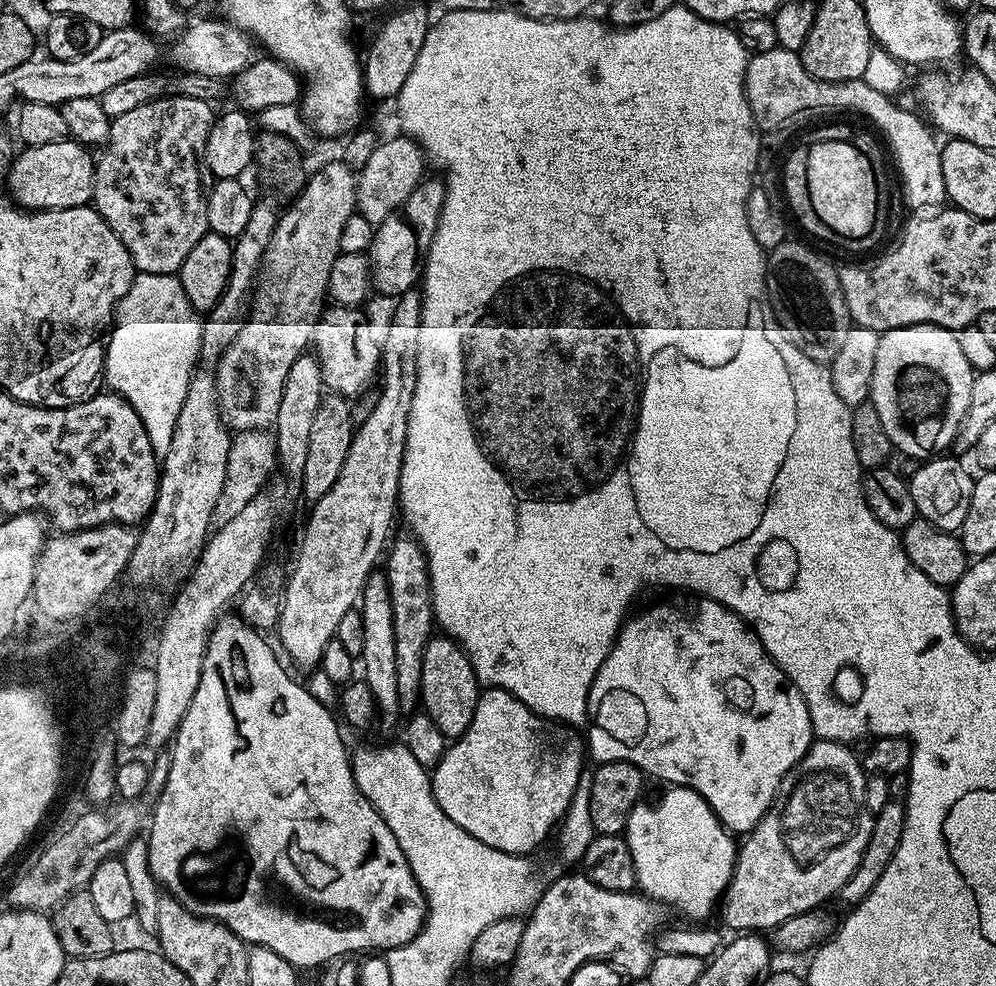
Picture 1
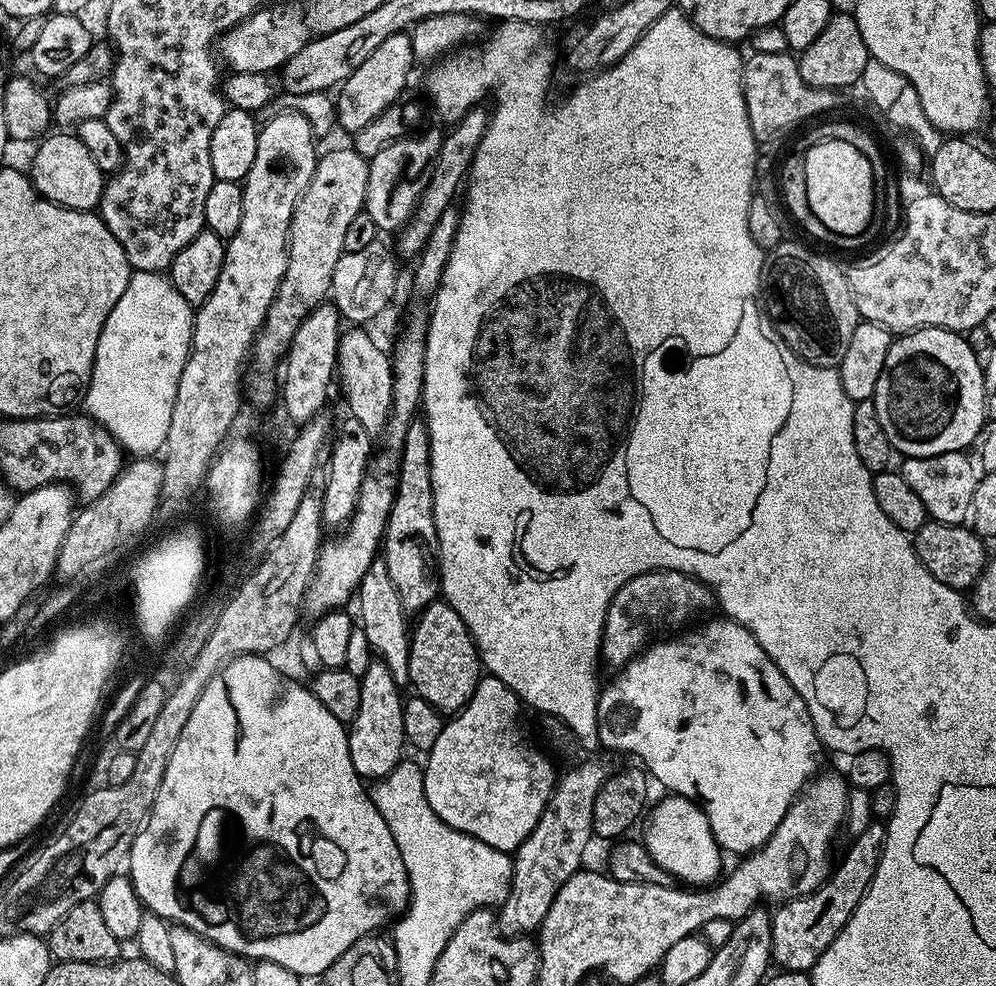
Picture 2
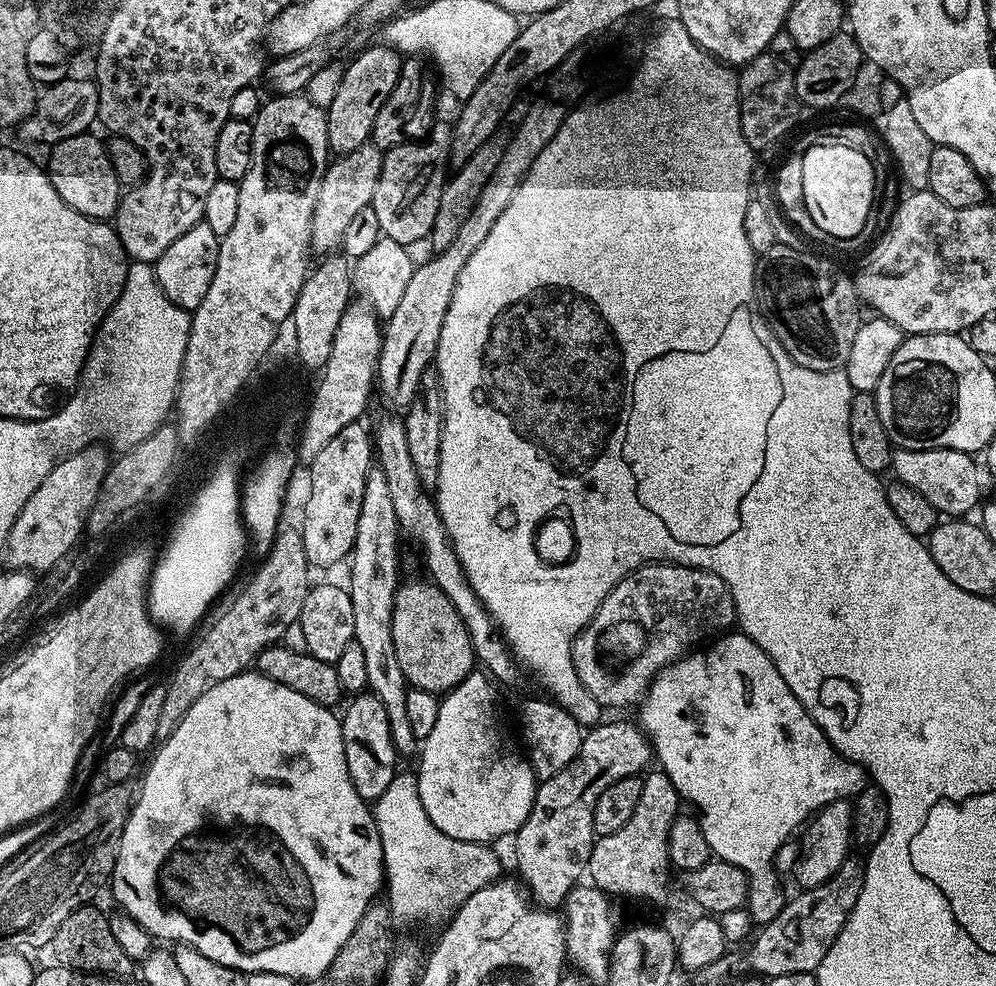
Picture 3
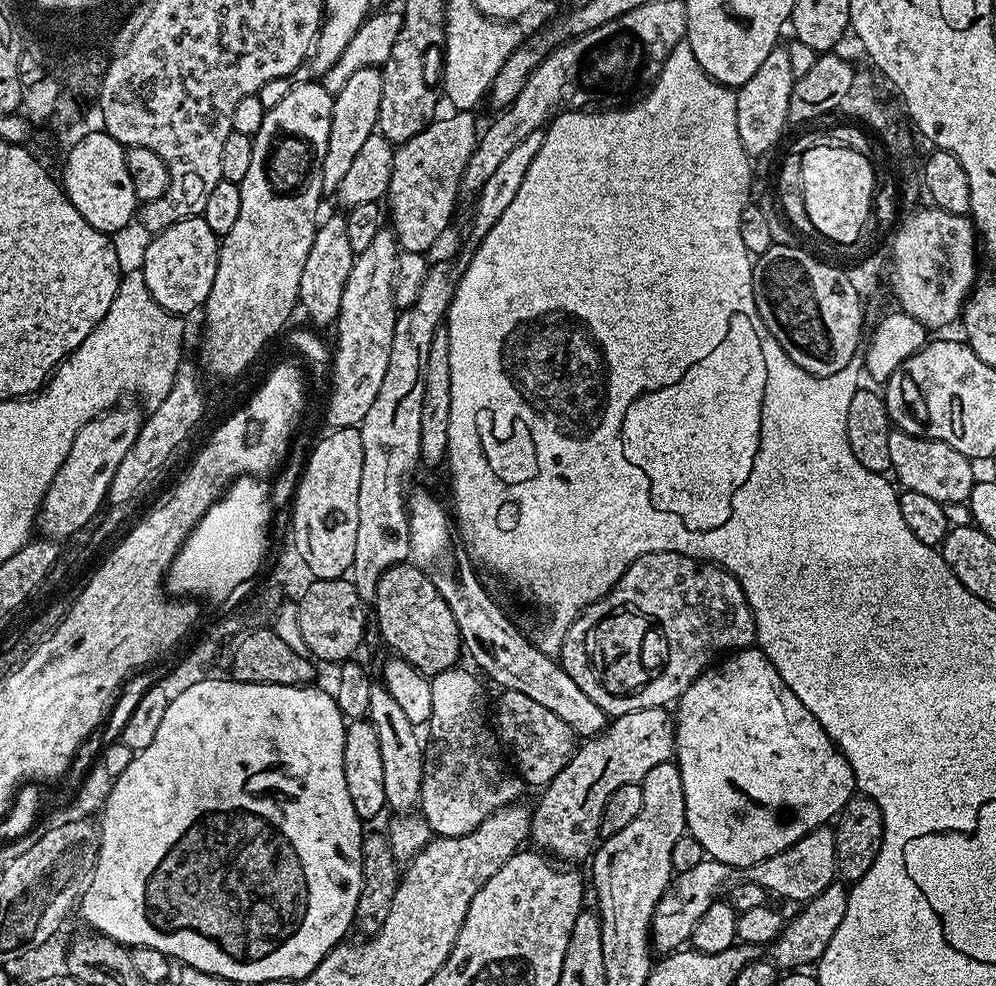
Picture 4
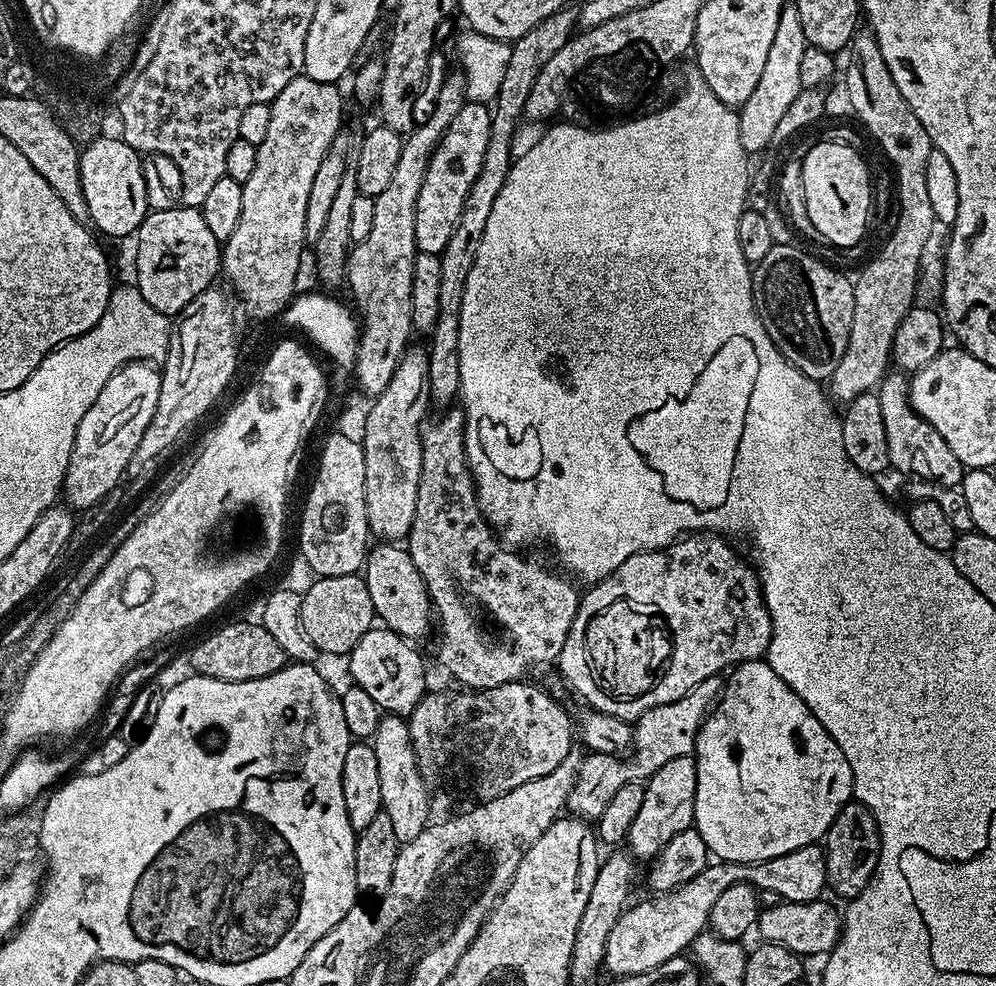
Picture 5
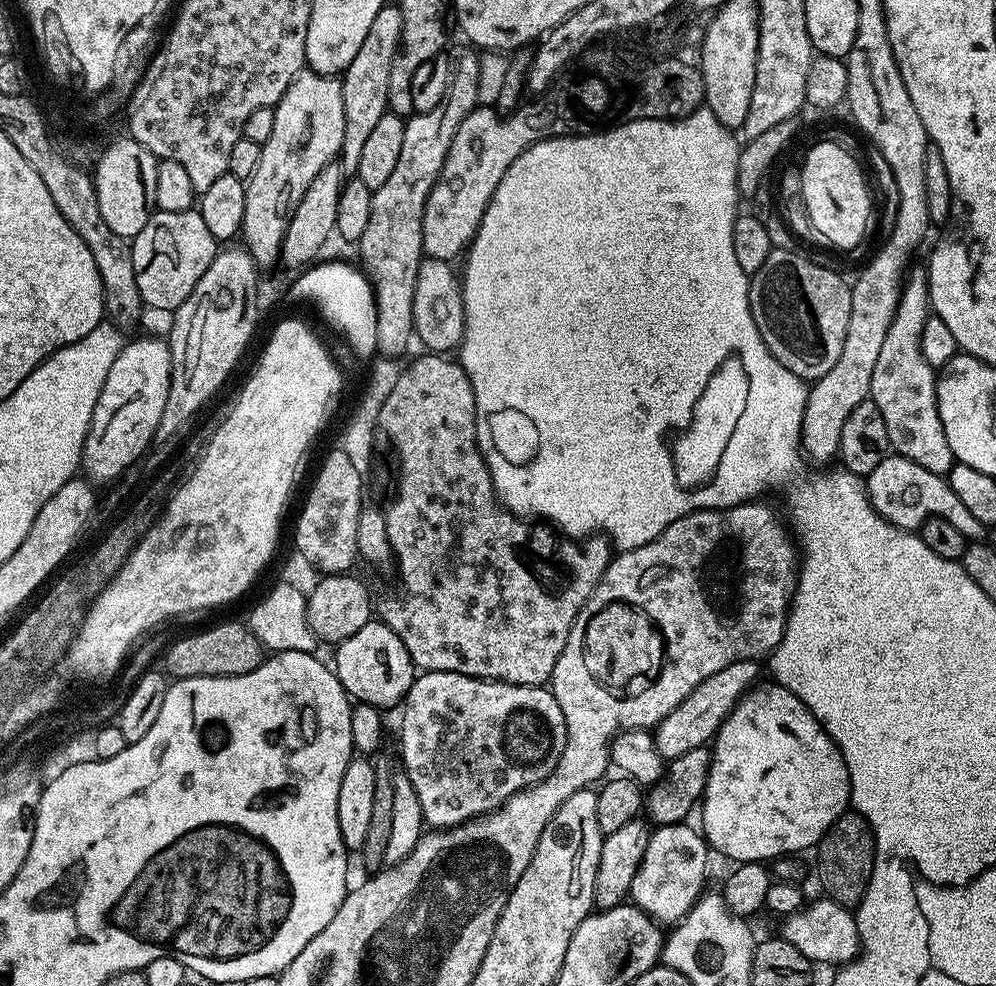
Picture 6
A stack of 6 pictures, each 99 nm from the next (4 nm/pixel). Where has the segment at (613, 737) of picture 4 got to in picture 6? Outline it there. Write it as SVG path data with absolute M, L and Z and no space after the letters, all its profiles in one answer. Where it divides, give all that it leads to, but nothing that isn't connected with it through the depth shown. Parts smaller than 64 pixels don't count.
M754 660L730 662L730 666L718 670L718 674L710 674L706 682L694 686L691 694L681 704L674 706L674 710L670 710L670 714L666 714L666 718L662 718L662 722L656 725L654 735L658 754L662 754L665 761L670 761L678 758L678 754L705 747L715 737L722 722L726 722L736 703L761 679L760 666Z

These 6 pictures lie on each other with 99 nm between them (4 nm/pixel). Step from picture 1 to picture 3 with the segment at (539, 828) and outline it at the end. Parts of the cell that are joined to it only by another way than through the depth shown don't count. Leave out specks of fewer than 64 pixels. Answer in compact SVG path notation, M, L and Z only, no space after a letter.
M473 670L458 682L458 686L443 693L434 730L430 730L428 737L419 745L420 769L414 772L416 789L422 806L426 806L426 814L430 814L430 822L434 822L442 834L471 844L491 845L492 840L500 840L503 836L515 837L536 801L538 777L518 744L516 749L500 717L495 687L497 685L483 671Z

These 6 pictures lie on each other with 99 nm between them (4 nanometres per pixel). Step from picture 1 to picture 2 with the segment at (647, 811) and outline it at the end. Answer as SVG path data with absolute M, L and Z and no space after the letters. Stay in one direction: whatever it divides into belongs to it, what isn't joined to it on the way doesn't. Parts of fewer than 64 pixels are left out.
M668 794L665 797L665 800L657 802L652 817L651 812L647 817L648 829L642 835L642 843L647 846L650 858L654 858L657 866L677 881L688 886L711 885L721 875L722 849L716 843L706 814L698 804L685 796Z

